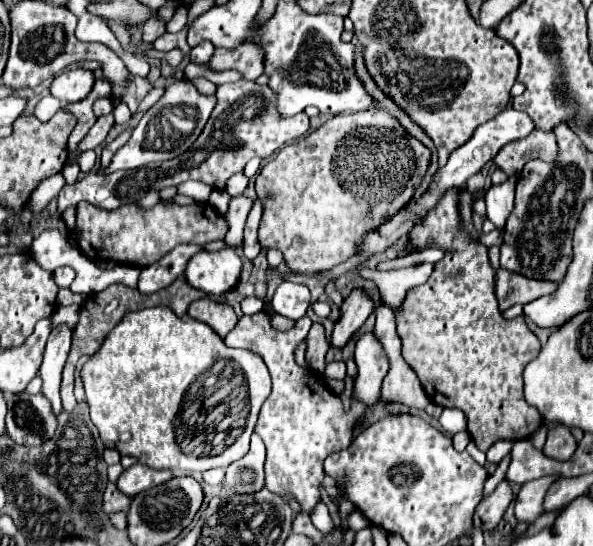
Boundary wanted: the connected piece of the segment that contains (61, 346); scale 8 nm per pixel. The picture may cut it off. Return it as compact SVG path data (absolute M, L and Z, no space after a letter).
M66 326L56 328L48 336L48 344L44 350L44 360L40 368L40 378L42 378L42 394L50 400L52 412L56 416L62 412L60 404L60 380L62 380L62 368L66 364L68 352L70 352L70 342L72 342L72 332Z

